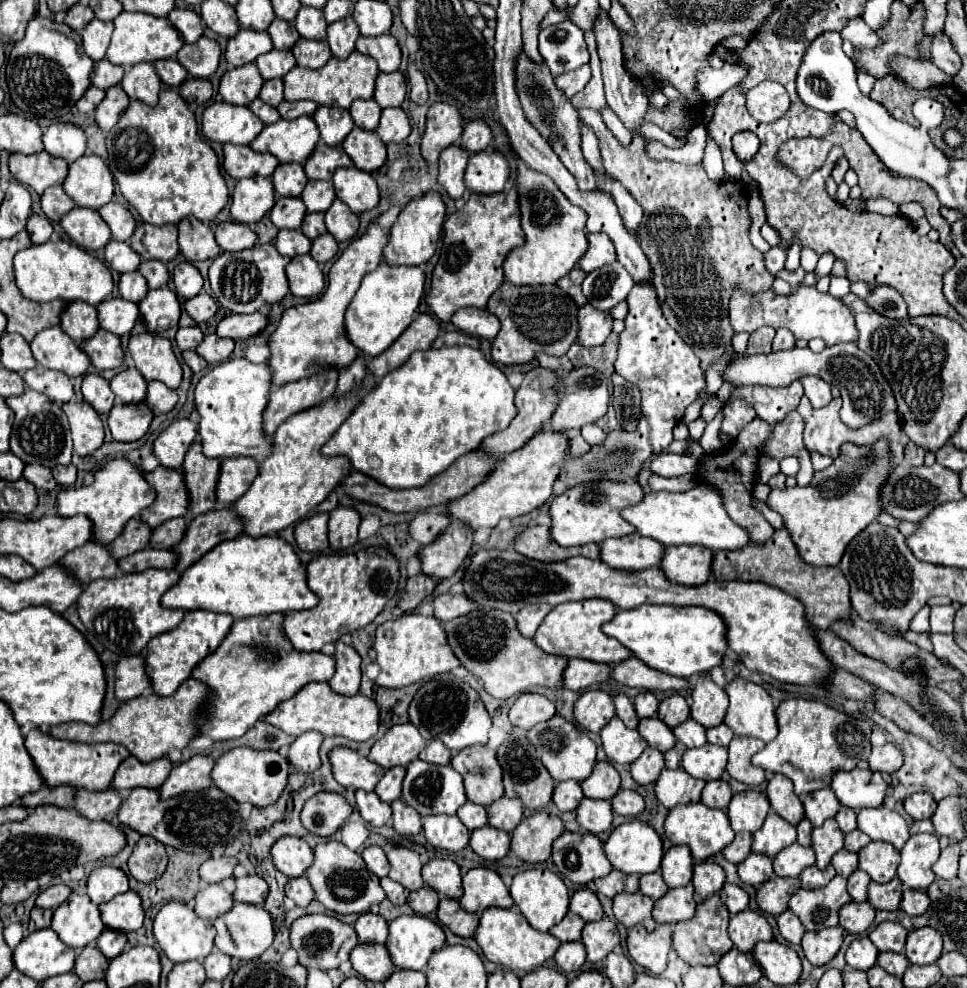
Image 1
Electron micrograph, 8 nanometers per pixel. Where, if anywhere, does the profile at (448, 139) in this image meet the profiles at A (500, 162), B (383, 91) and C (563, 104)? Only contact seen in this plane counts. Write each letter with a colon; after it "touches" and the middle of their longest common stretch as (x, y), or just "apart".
A: apart
B: apart
C: apart

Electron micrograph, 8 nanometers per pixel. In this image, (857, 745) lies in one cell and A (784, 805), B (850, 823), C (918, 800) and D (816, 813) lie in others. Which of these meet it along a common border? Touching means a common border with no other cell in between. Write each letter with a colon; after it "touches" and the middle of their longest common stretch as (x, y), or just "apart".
A: touches (790, 780)
B: apart
C: apart
D: touches (815, 790)

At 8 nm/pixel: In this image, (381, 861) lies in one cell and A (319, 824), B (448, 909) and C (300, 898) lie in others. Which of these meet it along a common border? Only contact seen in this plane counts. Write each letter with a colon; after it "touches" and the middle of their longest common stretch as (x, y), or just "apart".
A: apart
B: apart
C: apart

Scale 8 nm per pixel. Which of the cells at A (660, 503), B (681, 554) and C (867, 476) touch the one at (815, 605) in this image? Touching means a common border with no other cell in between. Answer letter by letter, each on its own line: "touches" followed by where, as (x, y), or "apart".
A: touches (732, 550)
B: touches (710, 566)
C: touches (800, 555)

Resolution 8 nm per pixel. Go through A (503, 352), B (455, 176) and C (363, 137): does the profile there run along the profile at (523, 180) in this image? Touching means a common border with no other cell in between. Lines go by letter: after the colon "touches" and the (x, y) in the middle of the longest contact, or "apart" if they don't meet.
A: touches (528, 285)
B: apart
C: apart

